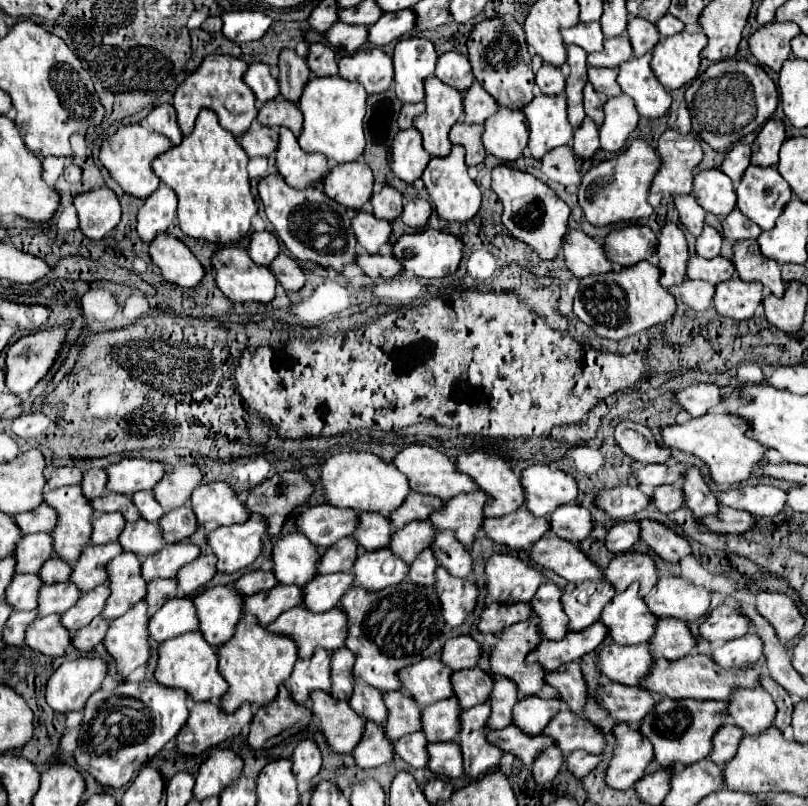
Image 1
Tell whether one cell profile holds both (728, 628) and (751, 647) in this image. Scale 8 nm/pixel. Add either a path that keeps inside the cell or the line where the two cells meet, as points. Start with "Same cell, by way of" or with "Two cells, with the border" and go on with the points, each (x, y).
Two cells, with the border (713, 647), (719, 647), (725, 642), (733, 640), (733, 638), (745, 636), (745, 634), (752, 630)

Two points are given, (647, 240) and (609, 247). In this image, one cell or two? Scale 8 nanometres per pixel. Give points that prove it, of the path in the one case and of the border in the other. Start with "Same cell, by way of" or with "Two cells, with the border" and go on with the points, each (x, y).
Same cell, by way of (628, 243)

